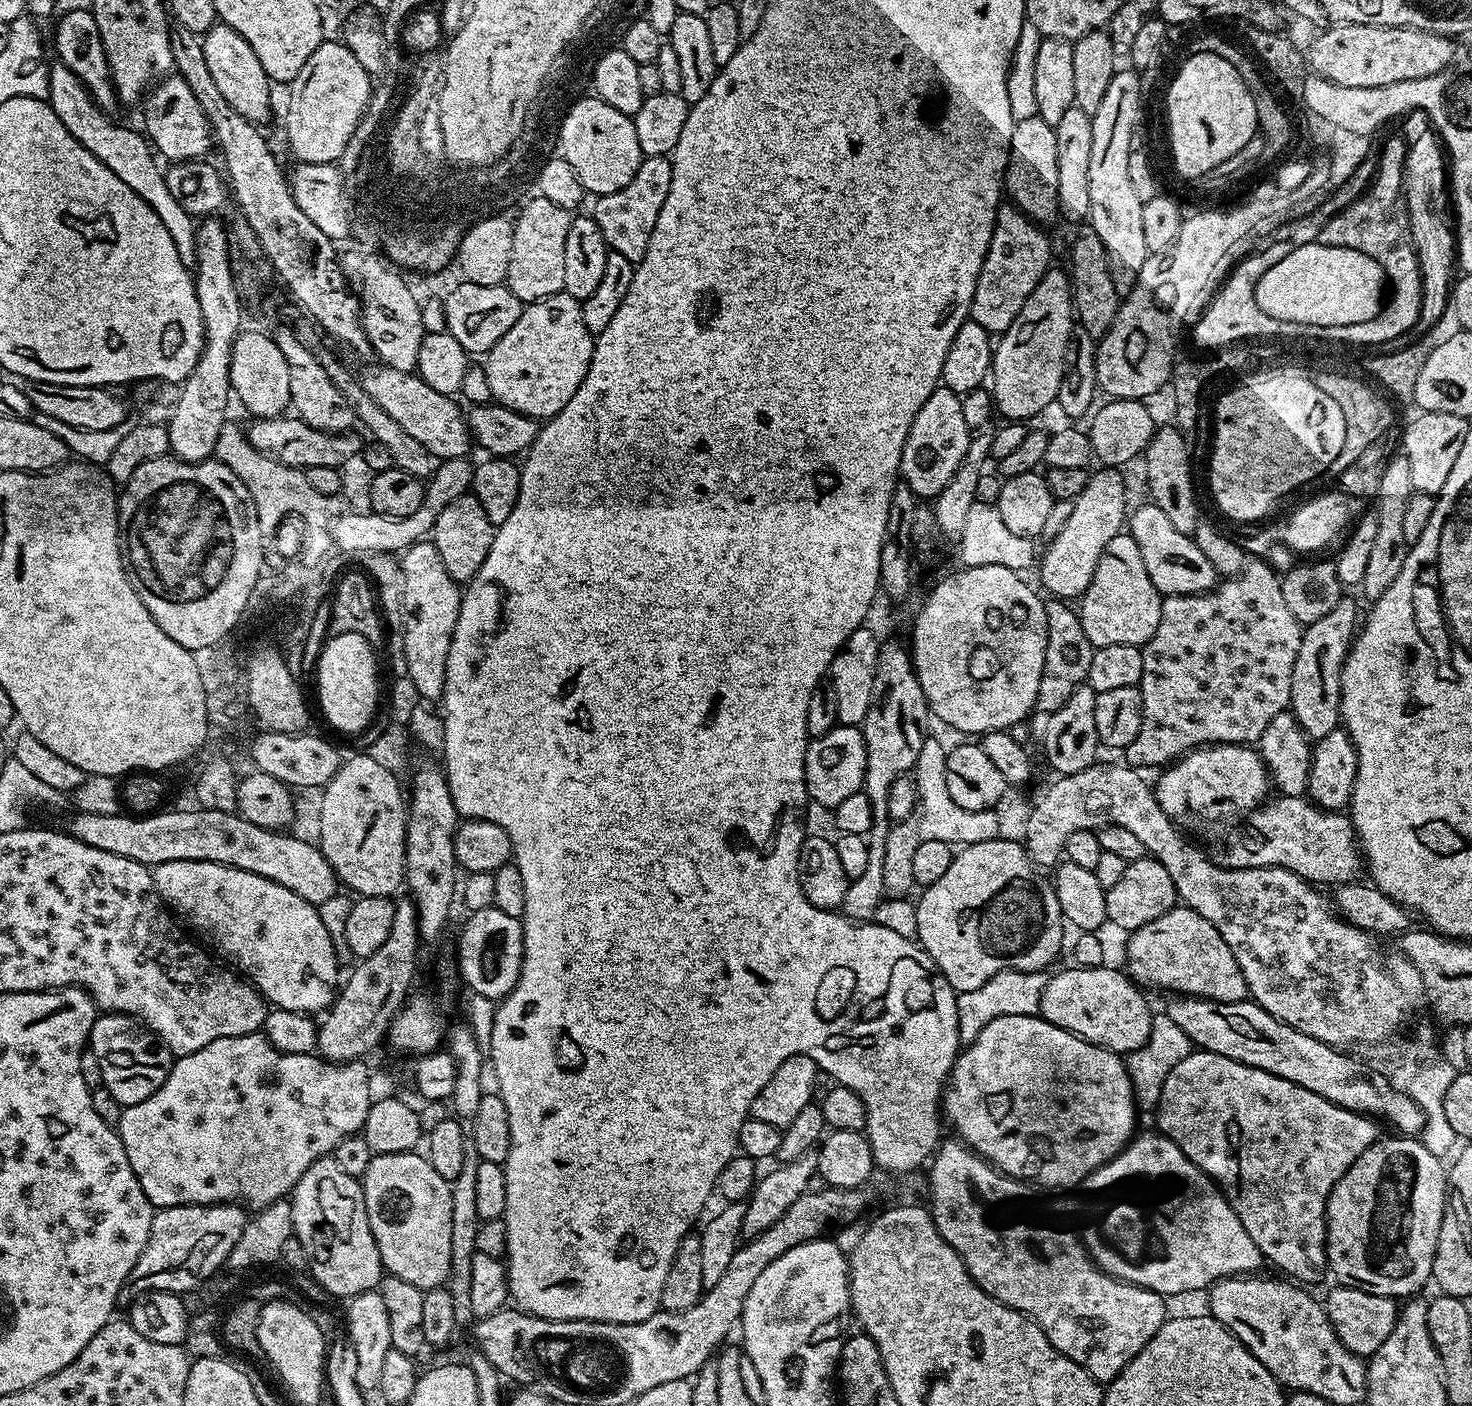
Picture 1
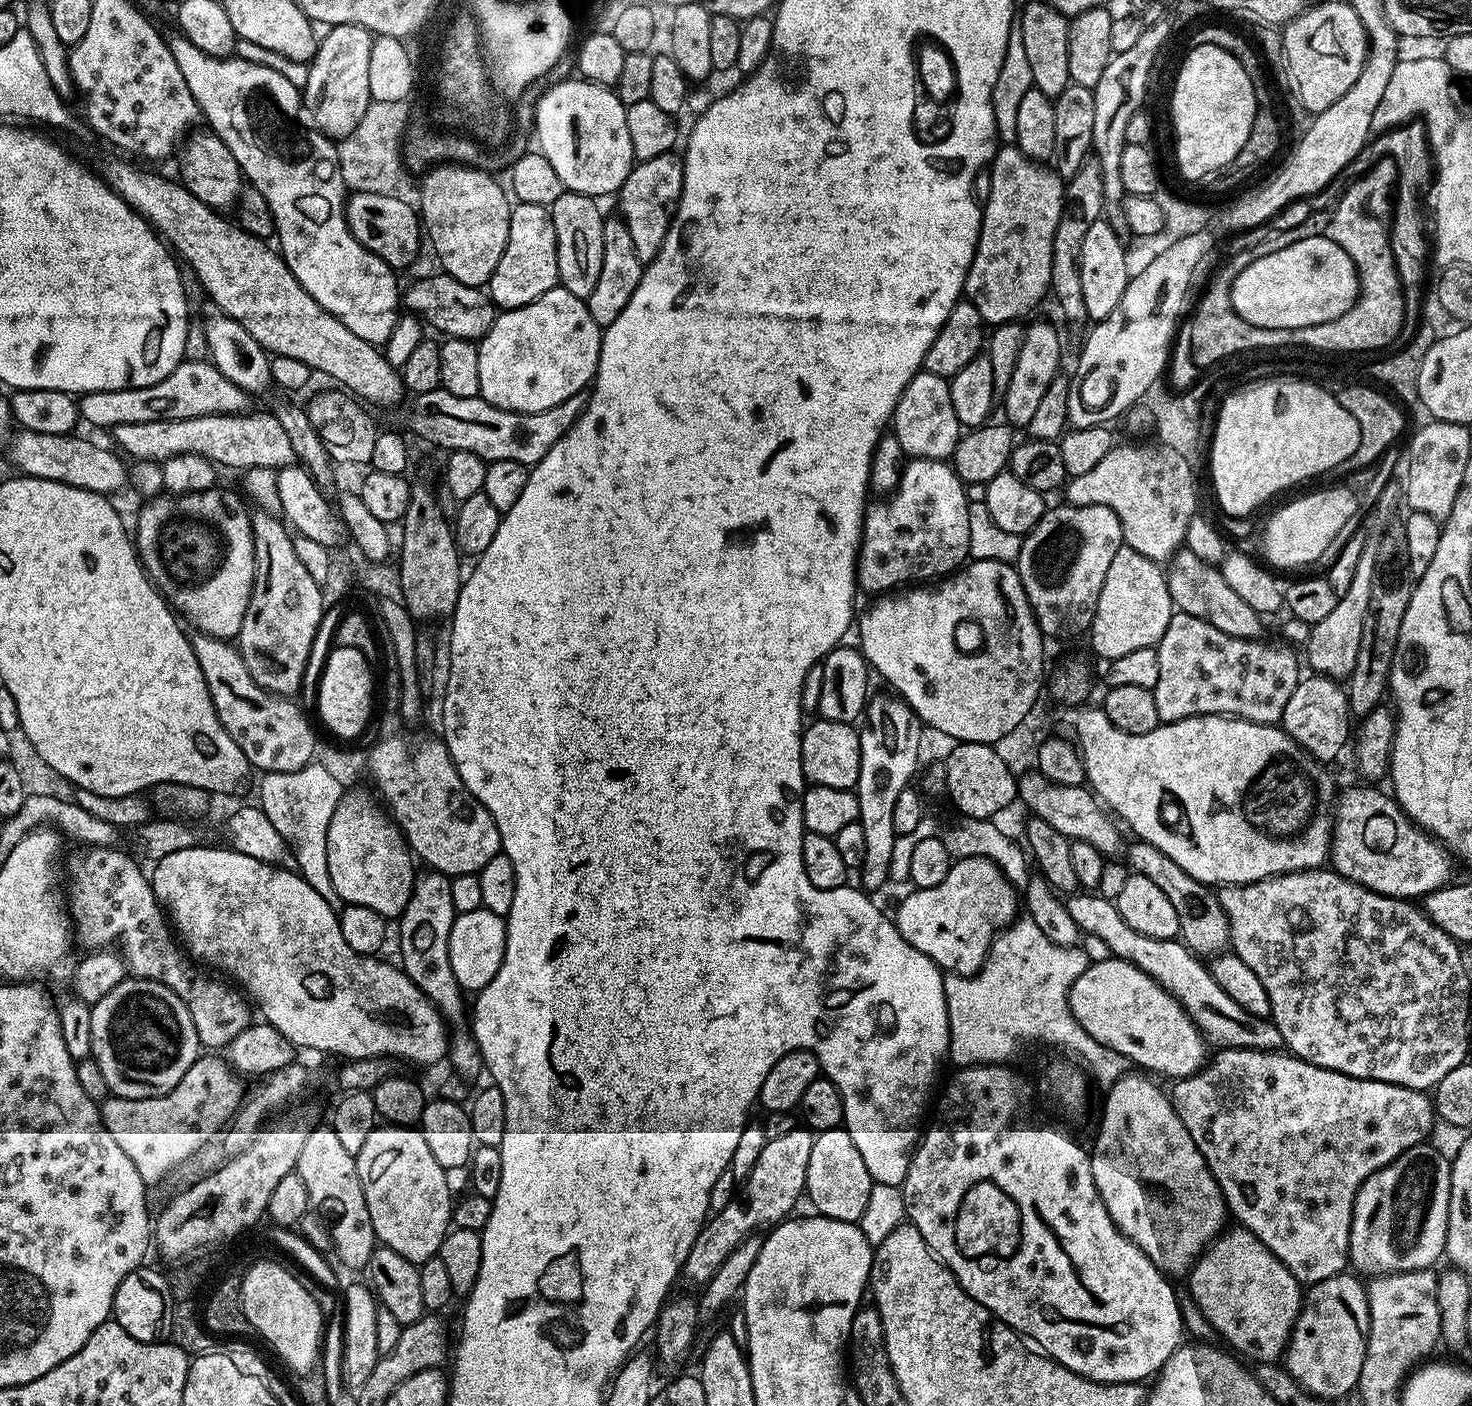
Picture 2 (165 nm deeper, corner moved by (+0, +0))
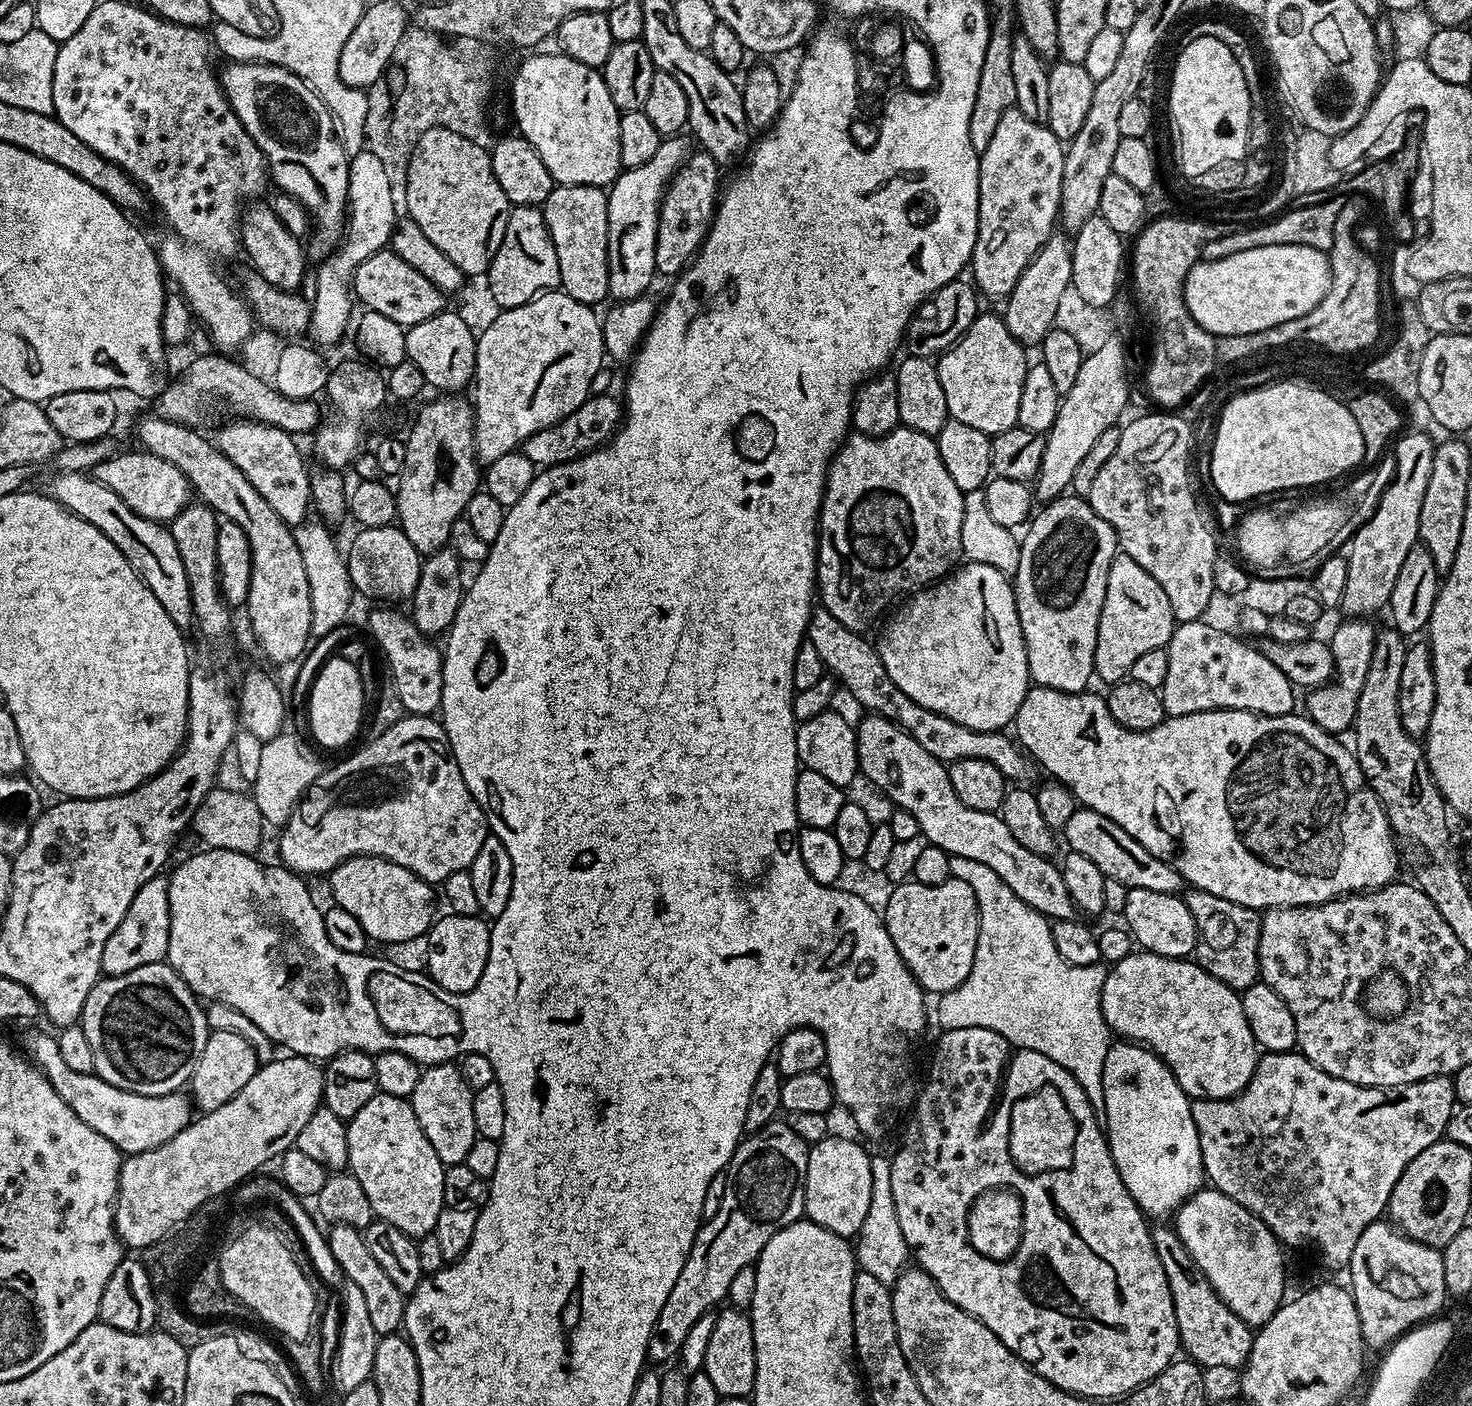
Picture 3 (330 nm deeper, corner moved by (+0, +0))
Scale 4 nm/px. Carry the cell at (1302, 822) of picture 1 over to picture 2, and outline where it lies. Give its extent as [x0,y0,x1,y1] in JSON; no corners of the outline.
[1330,787,1453,901]

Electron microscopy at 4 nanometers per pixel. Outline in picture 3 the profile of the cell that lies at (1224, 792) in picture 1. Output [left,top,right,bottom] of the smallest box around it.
[1014,686,1398,910]

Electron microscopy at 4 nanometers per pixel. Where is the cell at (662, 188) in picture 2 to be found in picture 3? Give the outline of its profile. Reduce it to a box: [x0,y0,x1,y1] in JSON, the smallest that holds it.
[656,150,722,278]

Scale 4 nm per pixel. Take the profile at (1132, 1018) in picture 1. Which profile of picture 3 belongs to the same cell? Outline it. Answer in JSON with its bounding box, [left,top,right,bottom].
[1100,950,1258,1100]

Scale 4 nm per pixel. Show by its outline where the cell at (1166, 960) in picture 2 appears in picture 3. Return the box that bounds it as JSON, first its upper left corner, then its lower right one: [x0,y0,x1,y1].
[855,714,1077,921]

